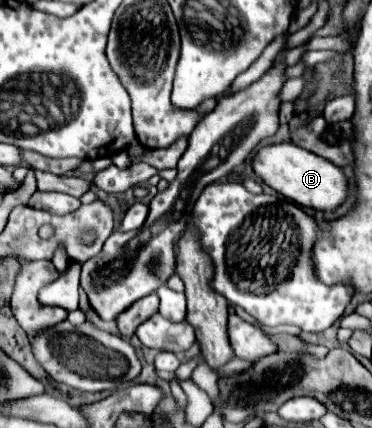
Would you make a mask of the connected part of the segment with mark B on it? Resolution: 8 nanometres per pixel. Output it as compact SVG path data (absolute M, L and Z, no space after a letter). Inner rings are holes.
M288 141L266 145L266 147L258 149L258 153L252 159L252 169L264 185L272 187L274 191L278 191L280 195L284 195L286 199L290 199L298 205L306 205L306 207L312 207L318 211L336 209L338 205L344 203L344 199L348 195L348 181L334 163L330 163L328 159L318 157L310 151L304 151Z

